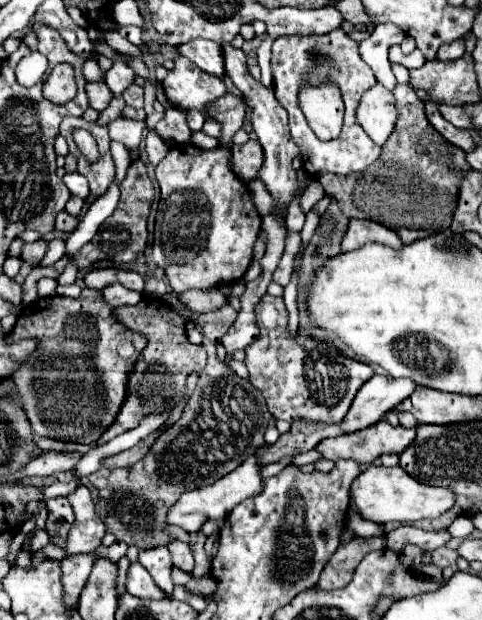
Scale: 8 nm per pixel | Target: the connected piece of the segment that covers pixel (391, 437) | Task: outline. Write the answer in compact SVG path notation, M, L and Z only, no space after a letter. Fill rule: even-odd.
M382 419L376 425L360 429L356 433L322 439L316 445L316 451L324 459L336 461L342 457L350 457L362 465L368 465L382 453L402 453L406 445L414 441L414 435L416 429L392 427L386 419Z

